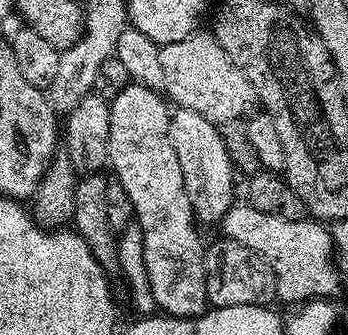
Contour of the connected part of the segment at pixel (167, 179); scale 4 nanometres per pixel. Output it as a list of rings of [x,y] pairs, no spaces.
[[[132,82],[125,86],[125,90],[115,92],[109,103],[109,168],[115,171],[112,172],[114,179],[119,180],[129,194],[134,219],[144,232],[144,262],[155,303],[168,316],[200,316],[209,308],[205,243],[199,237],[200,229],[185,190],[181,162],[177,162],[177,150],[173,150],[169,138],[171,112],[168,101],[152,88]]]

